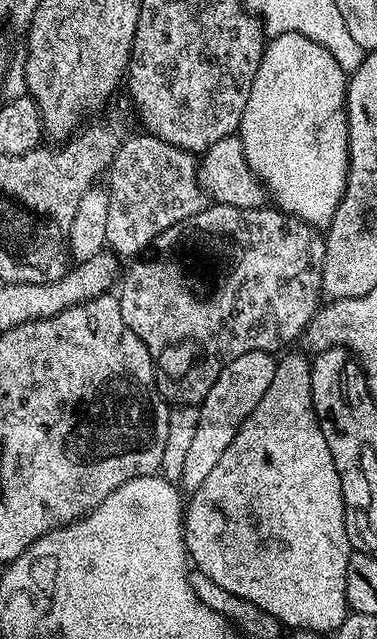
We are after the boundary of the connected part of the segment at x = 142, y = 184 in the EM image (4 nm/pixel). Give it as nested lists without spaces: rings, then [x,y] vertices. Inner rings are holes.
[[[130,135],[122,140],[121,149],[115,154],[112,164],[107,168],[107,176],[109,172],[109,184],[107,183],[109,205],[107,206],[105,243],[114,253],[123,258],[124,256],[133,258],[144,253],[152,245],[153,239],[159,234],[163,234],[163,230],[175,226],[175,222],[183,222],[187,218],[199,214],[207,207],[207,197],[197,177],[198,157],[171,142],[163,142],[157,136],[140,135]]]

